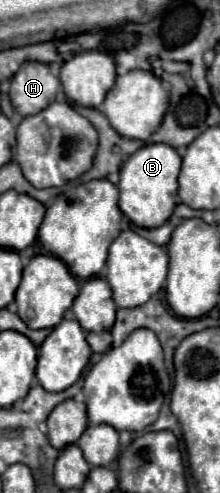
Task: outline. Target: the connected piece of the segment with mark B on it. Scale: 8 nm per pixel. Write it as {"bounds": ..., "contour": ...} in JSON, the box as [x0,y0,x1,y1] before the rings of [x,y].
{"bounds":[120,143,182,229],"contour":[[[148,143],[140,147],[136,153],[120,169],[120,209],[124,215],[138,227],[152,229],[160,227],[168,221],[170,213],[178,203],[178,173],[182,167],[182,159],[176,149],[162,143]]]}

